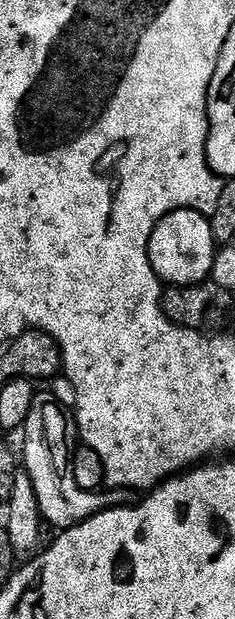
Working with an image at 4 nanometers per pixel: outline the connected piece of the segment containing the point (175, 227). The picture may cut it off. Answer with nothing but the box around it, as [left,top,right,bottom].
[148,207,218,284]

